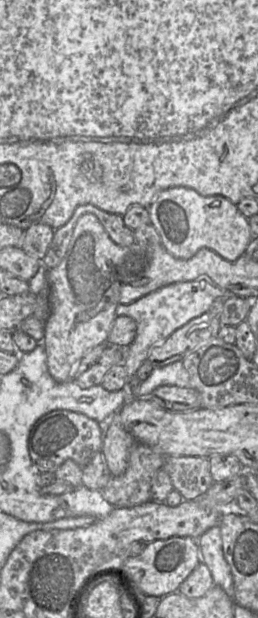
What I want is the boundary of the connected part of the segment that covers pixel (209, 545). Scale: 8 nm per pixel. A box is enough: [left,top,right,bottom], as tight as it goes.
[198,525,235,600]

